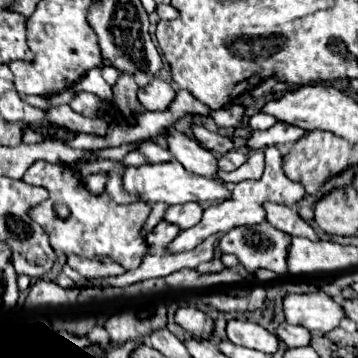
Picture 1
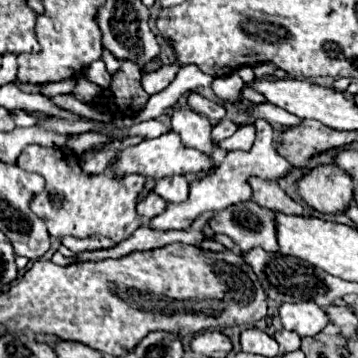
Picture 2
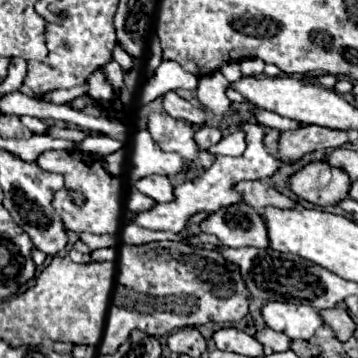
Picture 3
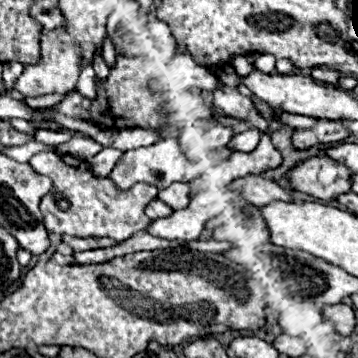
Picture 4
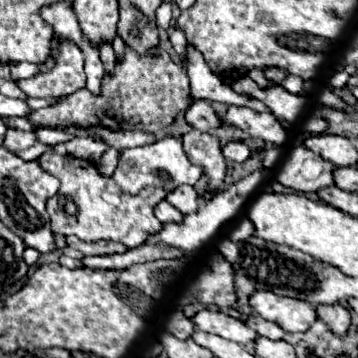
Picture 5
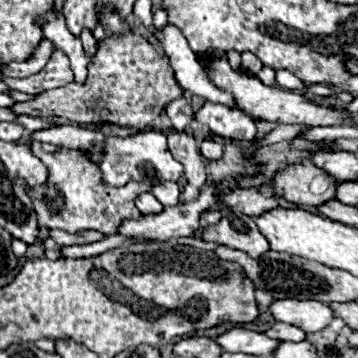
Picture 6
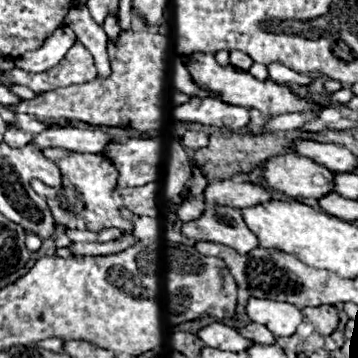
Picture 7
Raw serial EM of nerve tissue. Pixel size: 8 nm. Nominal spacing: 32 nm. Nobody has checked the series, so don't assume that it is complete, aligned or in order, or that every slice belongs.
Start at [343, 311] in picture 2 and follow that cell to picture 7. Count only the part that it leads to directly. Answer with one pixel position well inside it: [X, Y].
[326, 320]

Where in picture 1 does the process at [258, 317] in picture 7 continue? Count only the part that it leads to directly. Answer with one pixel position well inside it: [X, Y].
[319, 313]

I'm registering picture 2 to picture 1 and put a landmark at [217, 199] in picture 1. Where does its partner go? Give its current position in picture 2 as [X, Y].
[206, 173]

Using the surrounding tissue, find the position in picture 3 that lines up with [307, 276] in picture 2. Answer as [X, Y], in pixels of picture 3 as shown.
[303, 274]

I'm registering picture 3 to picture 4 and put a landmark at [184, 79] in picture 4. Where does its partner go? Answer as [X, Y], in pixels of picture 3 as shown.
[171, 79]

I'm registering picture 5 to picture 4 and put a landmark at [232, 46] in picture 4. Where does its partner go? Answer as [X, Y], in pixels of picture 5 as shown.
[249, 61]

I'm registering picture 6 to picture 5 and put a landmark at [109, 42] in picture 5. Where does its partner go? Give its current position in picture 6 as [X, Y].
[90, 38]

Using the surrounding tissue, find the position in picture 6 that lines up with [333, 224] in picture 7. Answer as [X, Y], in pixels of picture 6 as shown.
[331, 227]

